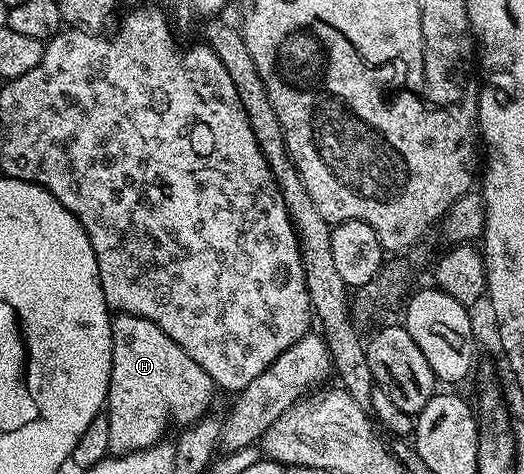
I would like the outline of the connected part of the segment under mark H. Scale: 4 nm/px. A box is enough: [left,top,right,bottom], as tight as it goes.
[105,313,217,455]

